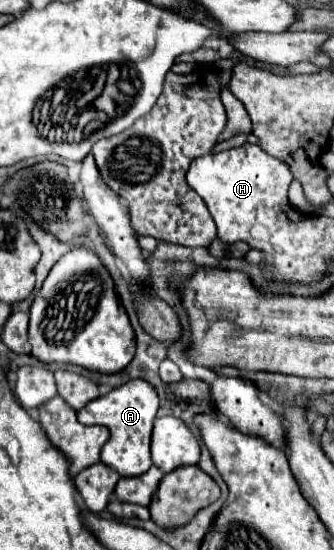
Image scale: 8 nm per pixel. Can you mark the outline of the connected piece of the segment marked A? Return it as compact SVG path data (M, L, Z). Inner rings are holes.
M133 379L121 387L115 387L107 395L89 401L83 409L77 411L77 417L79 423L83 425L107 427L111 437L101 449L101 461L113 467L117 473L121 473L121 477L137 477L149 471L149 467L153 465L149 445L151 445L151 429L157 409L159 409L159 397L153 385L143 379Z

